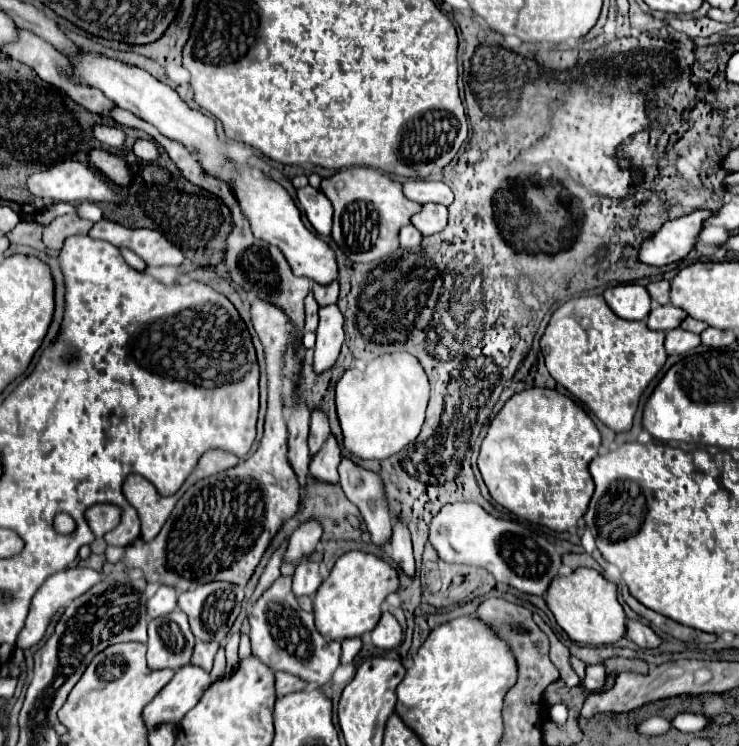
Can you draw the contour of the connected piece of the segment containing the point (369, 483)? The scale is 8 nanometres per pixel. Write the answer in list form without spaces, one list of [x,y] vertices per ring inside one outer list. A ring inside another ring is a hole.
[[[341,460],[339,464],[341,488],[345,496],[361,510],[361,516],[367,524],[367,532],[371,534],[371,542],[385,550],[391,542],[391,518],[387,512],[387,504],[383,504],[383,484],[375,472],[363,470],[351,460]]]

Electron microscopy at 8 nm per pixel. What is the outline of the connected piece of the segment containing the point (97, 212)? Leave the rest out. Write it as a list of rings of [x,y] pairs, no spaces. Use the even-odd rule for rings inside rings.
[[[83,202],[83,204],[79,204],[79,206],[77,206],[77,214],[79,214],[81,218],[91,220],[91,222],[99,222],[99,220],[103,218],[101,208],[95,206],[95,204],[91,204],[91,202]]]

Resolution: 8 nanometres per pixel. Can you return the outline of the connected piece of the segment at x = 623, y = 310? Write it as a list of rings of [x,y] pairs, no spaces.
[[[619,284],[603,292],[609,308],[625,320],[643,320],[651,310],[649,292],[641,284]]]

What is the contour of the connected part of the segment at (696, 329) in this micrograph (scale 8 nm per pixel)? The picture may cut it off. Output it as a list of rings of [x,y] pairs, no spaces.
[[[687,316],[687,318],[681,322],[681,326],[679,326],[679,328],[689,330],[689,332],[693,332],[693,334],[701,334],[701,332],[707,328],[707,324],[705,324],[705,322],[699,322],[699,320],[691,318],[691,316]]]

